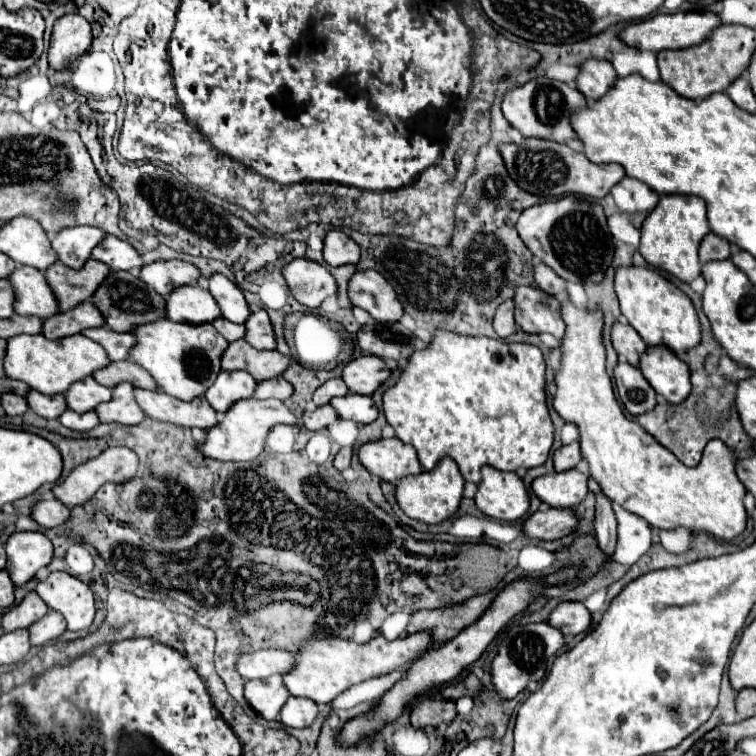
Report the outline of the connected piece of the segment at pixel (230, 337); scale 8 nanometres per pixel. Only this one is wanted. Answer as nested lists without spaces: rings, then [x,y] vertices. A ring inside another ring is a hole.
[[[224,318],[214,320],[214,328],[216,328],[228,342],[236,342],[236,340],[244,338],[244,334],[246,334],[246,330],[244,330],[242,324],[234,324],[234,322],[224,320]]]

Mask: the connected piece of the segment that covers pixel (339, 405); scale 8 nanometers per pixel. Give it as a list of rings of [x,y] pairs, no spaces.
[[[348,394],[342,398],[332,398],[330,406],[338,412],[340,418],[360,422],[360,424],[370,424],[378,418],[378,408],[372,402],[370,396],[360,396],[360,394]]]

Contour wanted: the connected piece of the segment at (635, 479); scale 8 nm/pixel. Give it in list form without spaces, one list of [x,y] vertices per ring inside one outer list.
[[[568,298],[562,304],[562,320],[566,324],[566,334],[560,344],[560,368],[556,372],[556,394],[552,398],[554,410],[564,422],[576,424],[580,432],[580,452],[590,466],[592,478],[600,484],[602,492],[622,508],[632,514],[642,516],[650,526],[660,530],[674,530],[678,526],[690,528],[694,532],[710,532],[722,540],[732,540],[746,528],[746,508],[744,494],[746,488],[736,478],[736,454],[722,442],[710,440],[704,448],[702,460],[696,468],[684,466],[670,450],[660,446],[638,422],[624,416],[612,388],[612,380],[606,374],[606,352],[602,346],[602,312],[576,308]]]

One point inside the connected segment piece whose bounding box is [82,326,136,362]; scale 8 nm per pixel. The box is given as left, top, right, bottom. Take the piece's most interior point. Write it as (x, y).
(118, 346)

